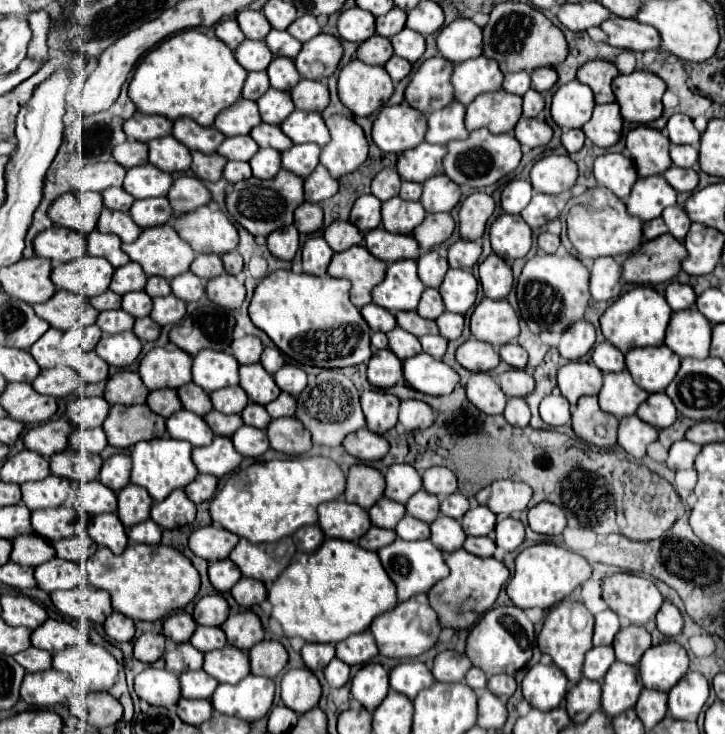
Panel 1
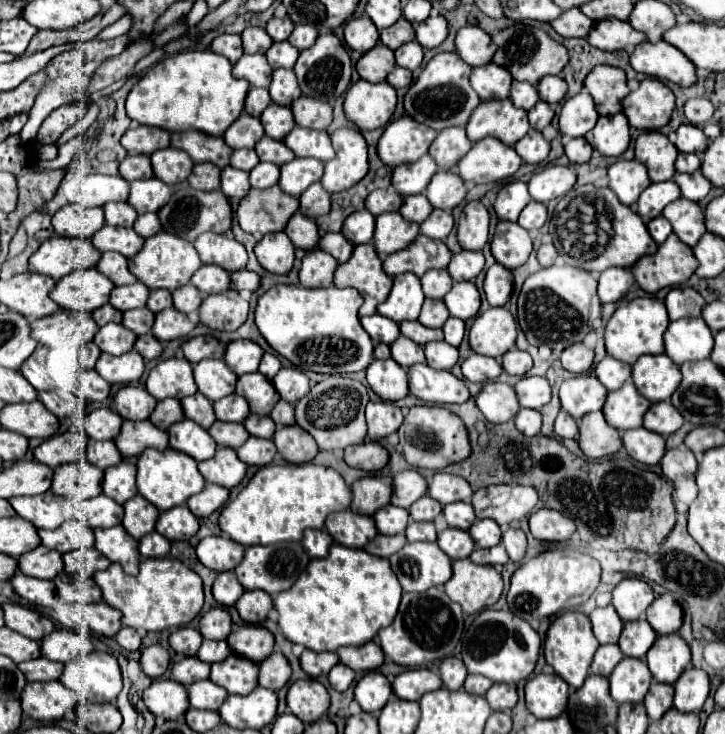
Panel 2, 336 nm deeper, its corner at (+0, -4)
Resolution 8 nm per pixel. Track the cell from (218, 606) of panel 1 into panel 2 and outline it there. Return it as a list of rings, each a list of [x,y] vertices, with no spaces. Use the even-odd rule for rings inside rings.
[[[212,608],[210,612],[206,612],[200,618],[200,634],[206,640],[226,640],[232,628],[232,620],[230,614],[224,608]]]

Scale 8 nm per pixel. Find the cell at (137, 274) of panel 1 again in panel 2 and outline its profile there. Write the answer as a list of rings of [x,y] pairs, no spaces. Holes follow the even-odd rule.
[[[142,282],[130,284],[130,286],[116,286],[110,296],[110,304],[116,306],[120,312],[132,310],[132,308],[142,308],[146,306],[148,300],[148,288]]]

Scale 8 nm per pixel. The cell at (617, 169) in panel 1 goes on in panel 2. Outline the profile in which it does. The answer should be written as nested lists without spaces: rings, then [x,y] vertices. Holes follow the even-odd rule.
[[[618,160],[610,166],[608,178],[610,188],[626,206],[632,206],[638,200],[638,196],[652,184],[644,164],[640,164],[638,160]]]

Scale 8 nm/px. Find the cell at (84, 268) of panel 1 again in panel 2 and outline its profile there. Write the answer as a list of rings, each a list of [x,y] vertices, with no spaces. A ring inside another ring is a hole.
[[[90,268],[72,272],[60,282],[56,282],[56,288],[50,292],[50,298],[60,308],[90,314],[108,302],[112,288],[114,284],[104,274],[100,274],[96,268]]]

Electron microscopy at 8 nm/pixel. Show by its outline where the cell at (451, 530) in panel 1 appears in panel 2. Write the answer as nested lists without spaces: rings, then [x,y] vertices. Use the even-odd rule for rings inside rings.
[[[446,528],[444,532],[438,534],[438,546],[452,558],[452,560],[462,560],[468,558],[474,550],[474,540],[466,530],[456,530],[456,528]]]

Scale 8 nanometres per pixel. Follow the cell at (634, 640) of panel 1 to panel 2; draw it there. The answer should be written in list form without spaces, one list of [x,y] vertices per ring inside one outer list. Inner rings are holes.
[[[636,620],[632,624],[624,624],[618,646],[624,652],[624,656],[644,658],[650,646],[654,644],[654,640],[656,640],[656,632],[652,630],[652,626],[646,620],[640,620],[640,622]]]

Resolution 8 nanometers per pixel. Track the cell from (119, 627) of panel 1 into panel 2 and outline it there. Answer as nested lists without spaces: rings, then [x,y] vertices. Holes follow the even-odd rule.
[[[124,626],[118,634],[116,634],[116,642],[124,648],[124,650],[128,650],[128,652],[132,652],[132,650],[138,650],[140,648],[140,644],[142,644],[142,638],[140,638],[140,634],[134,630],[134,628],[128,628],[128,626]]]

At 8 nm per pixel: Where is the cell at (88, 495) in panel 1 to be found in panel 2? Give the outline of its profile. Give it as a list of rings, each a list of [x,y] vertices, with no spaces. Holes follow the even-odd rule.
[[[100,494],[96,498],[90,498],[90,500],[82,502],[80,514],[86,518],[90,528],[112,528],[112,526],[122,522],[124,510],[118,502]]]

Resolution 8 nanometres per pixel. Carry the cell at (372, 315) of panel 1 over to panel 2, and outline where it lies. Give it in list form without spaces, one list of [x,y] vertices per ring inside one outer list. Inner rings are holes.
[[[372,314],[372,316],[364,316],[360,320],[362,320],[362,326],[370,334],[374,344],[378,344],[378,342],[392,344],[400,336],[398,324],[394,320],[390,320],[390,318],[386,318],[386,316]]]

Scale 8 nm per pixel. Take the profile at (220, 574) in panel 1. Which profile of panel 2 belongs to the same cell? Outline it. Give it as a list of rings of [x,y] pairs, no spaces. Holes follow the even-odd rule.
[[[228,570],[228,572],[220,572],[216,576],[216,582],[212,586],[212,592],[214,592],[216,602],[228,608],[228,606],[234,606],[236,600],[244,594],[244,588],[238,582],[236,574],[232,570]]]

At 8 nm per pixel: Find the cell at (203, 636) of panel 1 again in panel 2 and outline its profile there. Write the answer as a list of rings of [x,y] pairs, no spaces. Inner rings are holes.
[[[204,640],[200,650],[198,650],[198,658],[208,662],[208,664],[214,664],[214,662],[220,662],[220,660],[226,660],[228,654],[232,650],[228,648],[228,644],[222,640],[222,642],[216,642],[216,640]]]

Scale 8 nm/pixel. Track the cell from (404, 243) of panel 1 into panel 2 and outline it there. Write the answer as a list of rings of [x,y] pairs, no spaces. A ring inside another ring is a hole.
[[[420,234],[408,248],[388,254],[384,260],[384,270],[390,276],[398,276],[404,272],[422,276],[428,270],[446,268],[450,258],[452,258],[452,252],[444,242],[432,240]]]

